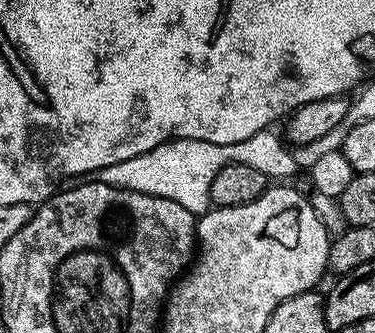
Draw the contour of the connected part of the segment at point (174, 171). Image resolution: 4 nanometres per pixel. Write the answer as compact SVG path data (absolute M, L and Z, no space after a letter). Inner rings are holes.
M269 128L262 132L254 132L250 140L242 140L238 144L210 144L202 140L189 138L173 138L158 148L150 148L150 152L142 152L142 156L134 156L134 160L122 160L122 164L110 164L98 171L98 180L102 184L117 186L123 190L142 192L150 196L158 196L166 200L174 200L174 204L182 204L193 216L207 214L210 209L208 196L210 184L214 176L226 164L241 162L250 164L250 168L258 168L269 176L281 174L281 179L288 180L298 170L292 150L285 139Z

